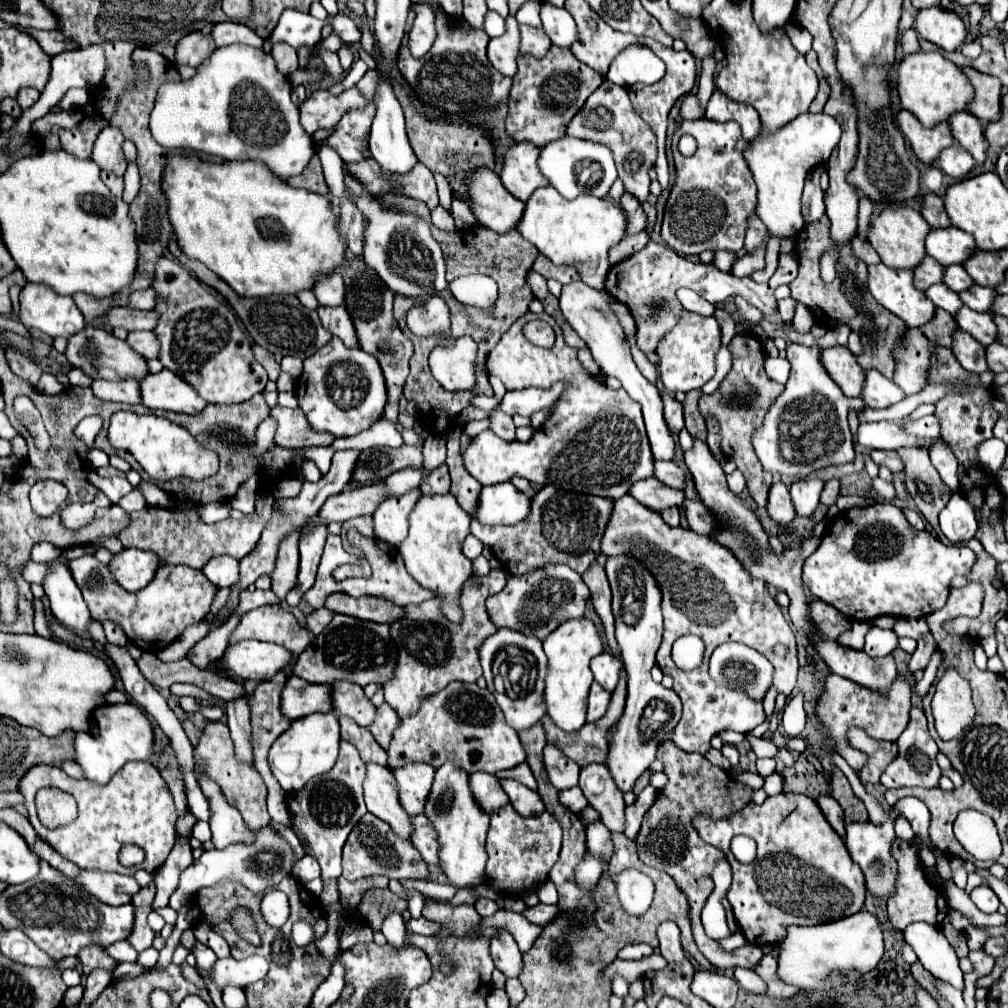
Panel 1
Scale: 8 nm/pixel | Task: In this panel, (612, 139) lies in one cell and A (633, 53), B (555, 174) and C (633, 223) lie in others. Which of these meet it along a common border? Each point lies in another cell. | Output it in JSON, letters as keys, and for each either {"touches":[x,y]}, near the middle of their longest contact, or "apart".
{"A":{"touches":[615,83]},"B":{"touches":[598,143]},"C":{"touches":[633,196]}}

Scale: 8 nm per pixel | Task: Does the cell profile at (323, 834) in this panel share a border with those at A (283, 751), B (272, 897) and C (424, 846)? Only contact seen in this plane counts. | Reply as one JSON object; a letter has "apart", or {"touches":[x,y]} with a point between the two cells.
{"A":{"touches":[321,773]},"B":"apart","C":"apart"}

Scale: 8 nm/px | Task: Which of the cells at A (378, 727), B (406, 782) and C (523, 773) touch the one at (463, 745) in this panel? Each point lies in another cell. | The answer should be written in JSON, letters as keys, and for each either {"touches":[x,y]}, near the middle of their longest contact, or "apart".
{"A":{"touches":[392,733]},"B":{"touches":[415,763]},"C":{"touches":[509,768]}}

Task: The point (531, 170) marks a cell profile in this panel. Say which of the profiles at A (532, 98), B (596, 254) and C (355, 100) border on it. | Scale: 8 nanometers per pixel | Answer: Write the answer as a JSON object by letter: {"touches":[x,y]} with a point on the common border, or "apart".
{"A":{"touches":[529,142]},"B":{"touches":[536,189]},"C":"apart"}

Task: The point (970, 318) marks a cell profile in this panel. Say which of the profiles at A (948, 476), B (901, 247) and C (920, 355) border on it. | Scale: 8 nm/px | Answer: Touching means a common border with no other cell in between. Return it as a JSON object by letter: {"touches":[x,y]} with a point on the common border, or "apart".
{"A":"apart","B":"apart","C":"apart"}

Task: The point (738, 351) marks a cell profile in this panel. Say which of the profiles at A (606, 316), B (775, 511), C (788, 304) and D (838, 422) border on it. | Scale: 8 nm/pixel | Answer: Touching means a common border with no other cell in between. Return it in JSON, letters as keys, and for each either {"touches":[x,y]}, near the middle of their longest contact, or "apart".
{"A":"apart","B":{"touches":[768,492]},"C":"apart","D":{"touches":[755,431]}}

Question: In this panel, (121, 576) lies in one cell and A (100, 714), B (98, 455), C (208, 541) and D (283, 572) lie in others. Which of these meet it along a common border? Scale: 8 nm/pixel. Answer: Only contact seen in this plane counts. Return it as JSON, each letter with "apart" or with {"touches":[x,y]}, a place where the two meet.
{"A":"apart","B":"apart","C":{"touches":[147,550]},"D":"apart"}

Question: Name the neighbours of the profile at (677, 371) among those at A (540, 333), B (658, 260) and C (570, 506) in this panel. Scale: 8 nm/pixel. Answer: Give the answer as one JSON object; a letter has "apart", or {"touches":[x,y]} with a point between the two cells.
{"A":"apart","B":{"touches":[668,330]},"C":"apart"}

